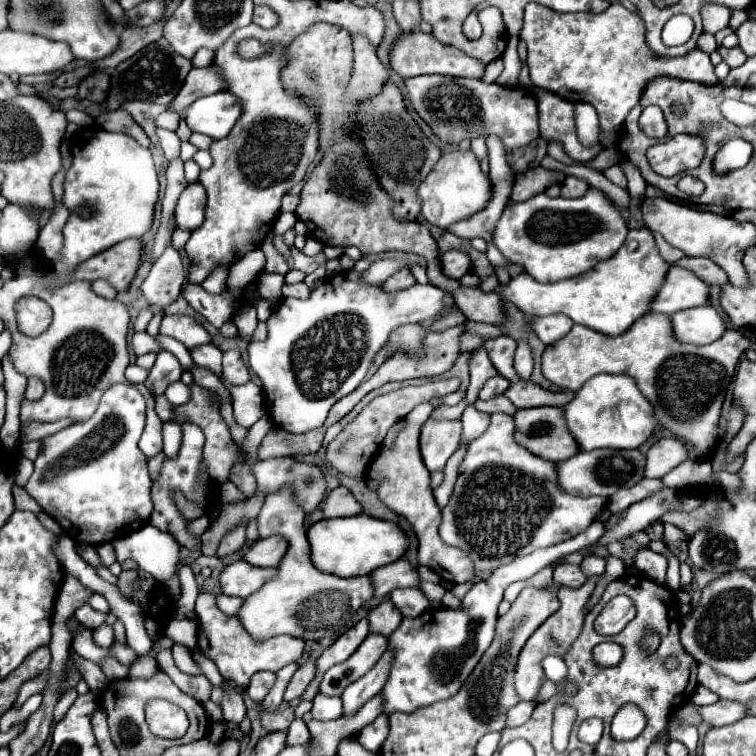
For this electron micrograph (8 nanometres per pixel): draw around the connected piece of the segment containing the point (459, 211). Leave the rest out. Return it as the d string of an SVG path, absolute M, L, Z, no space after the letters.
M451 151L445 153L435 169L427 175L427 179L419 187L419 197L421 197L421 213L427 219L427 223L437 225L441 229L447 229L449 225L467 219L475 215L477 211L485 209L491 195L493 195L493 183L491 175L481 169L479 159L473 155L473 151Z

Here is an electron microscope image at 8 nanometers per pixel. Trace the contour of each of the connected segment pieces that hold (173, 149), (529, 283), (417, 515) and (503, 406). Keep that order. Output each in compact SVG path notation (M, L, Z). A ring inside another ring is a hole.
M157 127L157 137L159 137L159 143L161 143L161 149L165 153L165 157L171 161L175 157L179 157L179 137L173 133L173 131L167 131L167 129L161 129Z
M647 227L631 229L623 247L609 261L597 263L593 271L559 279L553 283L539 283L527 273L521 273L509 281L507 287L501 287L499 293L517 305L525 315L567 315L573 323L585 325L593 331L601 331L603 335L621 335L625 333L639 317L643 317L651 301L657 297L665 275L669 271L669 263L663 261L659 249L653 241L653 233Z
M421 403L417 405L407 421L407 427L397 435L397 439L393 441L391 447L383 447L379 451L379 455L375 457L375 461L369 465L367 471L367 481L375 481L377 483L377 495L379 499L393 509L399 515L405 515L407 521L413 525L417 537L419 537L419 563L433 569L441 579L445 581L453 581L453 583L467 583L473 575L475 575L475 567L471 557L459 549L459 547L449 547L441 537L439 537L439 525L441 525L441 509L435 503L433 497L433 489L431 489L431 479L429 479L429 471L425 469L425 465L421 465L421 453L417 449L417 441L419 441L419 431L421 425L429 419L433 411L431 403Z
M505 395L493 397L489 401L479 399L479 401L475 401L475 409L483 411L483 413L507 413L507 415L513 415L517 411L517 407Z

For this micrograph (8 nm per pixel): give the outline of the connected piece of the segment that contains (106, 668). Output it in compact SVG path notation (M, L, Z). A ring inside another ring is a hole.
M109 658L104 662L102 670L109 680L115 680L125 678L131 666L121 664L115 658Z

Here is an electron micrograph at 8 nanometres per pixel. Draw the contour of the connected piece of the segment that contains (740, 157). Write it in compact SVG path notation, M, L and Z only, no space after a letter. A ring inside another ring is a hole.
M731 139L723 145L723 149L715 157L715 169L717 173L727 173L735 167L747 165L751 157L751 143L745 139Z

